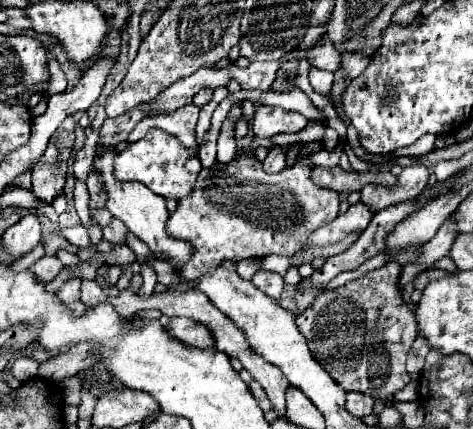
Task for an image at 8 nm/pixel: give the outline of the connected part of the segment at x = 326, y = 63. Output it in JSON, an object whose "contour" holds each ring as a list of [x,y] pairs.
{"contour":[[[321,36],[321,38],[313,44],[313,48],[309,48],[309,50],[299,50],[299,48],[293,50],[293,58],[295,58],[295,60],[307,58],[313,68],[337,72],[341,54],[339,54],[337,48],[333,48],[333,42],[329,42],[327,36]]]}

